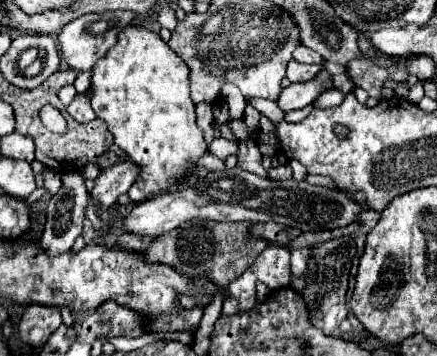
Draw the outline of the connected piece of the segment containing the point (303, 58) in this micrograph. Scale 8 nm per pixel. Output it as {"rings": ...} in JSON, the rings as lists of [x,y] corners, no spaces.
{"rings":[[[300,45],[300,47],[294,51],[294,59],[300,61],[300,63],[316,63],[316,65],[320,65],[320,63],[324,61],[318,53],[310,51],[310,49],[304,47],[304,45]]]}

